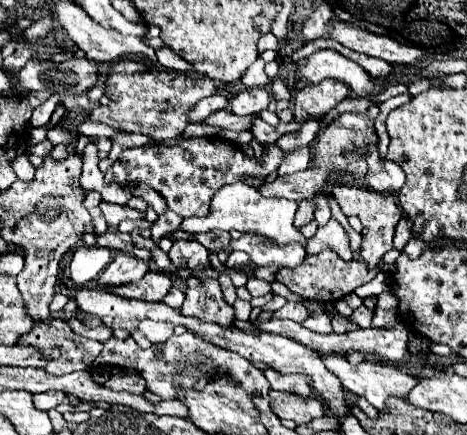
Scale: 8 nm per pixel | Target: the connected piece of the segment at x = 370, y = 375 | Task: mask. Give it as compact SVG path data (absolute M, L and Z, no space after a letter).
M320 355L322 361L326 363L326 369L332 371L344 389L348 389L350 393L354 395L360 395L360 397L366 397L378 411L386 409L386 397L402 397L406 399L406 395L410 393L410 389L418 383L416 377L412 375L406 375L406 373L400 373L394 365L380 365L376 361L362 361L358 367L352 367L346 359L346 355Z

